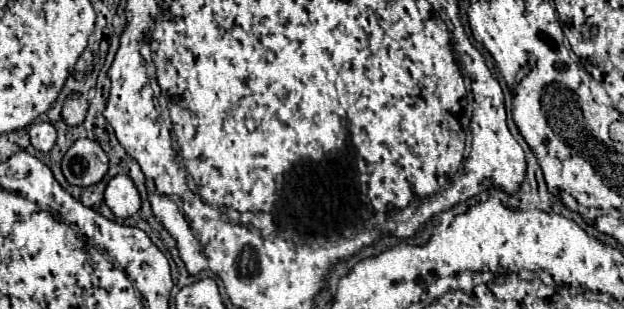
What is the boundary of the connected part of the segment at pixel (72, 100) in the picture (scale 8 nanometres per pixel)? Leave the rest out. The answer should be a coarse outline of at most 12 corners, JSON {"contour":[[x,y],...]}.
{"contour":[[80,93],[66,97],[62,119],[68,127],[84,121],[88,101]]}

